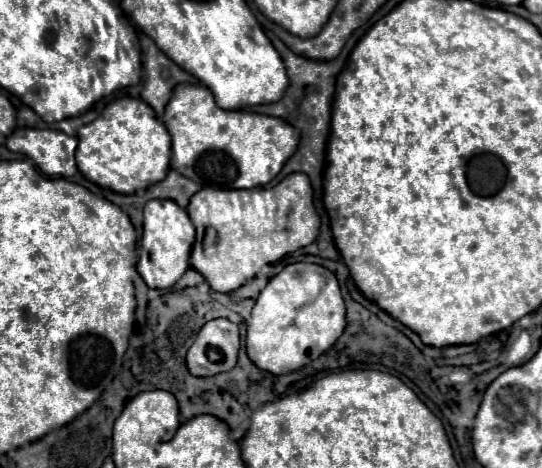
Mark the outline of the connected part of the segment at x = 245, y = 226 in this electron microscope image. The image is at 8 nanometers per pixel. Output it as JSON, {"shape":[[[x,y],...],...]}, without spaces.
{"shape":[[[301,172],[289,174],[273,190],[203,188],[191,198],[187,212],[196,229],[191,266],[205,276],[215,292],[233,292],[265,264],[273,264],[285,254],[311,244],[321,226],[309,178]]]}

